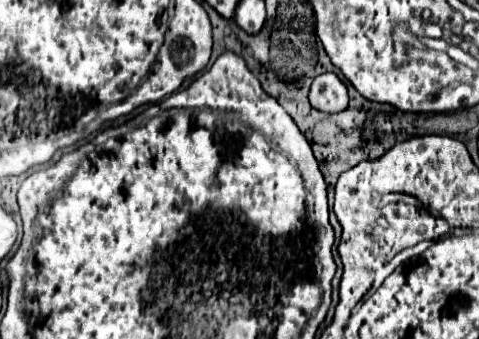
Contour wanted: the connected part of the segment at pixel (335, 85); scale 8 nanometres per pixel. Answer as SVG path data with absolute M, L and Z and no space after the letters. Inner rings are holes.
M320 74L310 86L310 104L324 114L338 114L348 108L348 90L336 74Z

